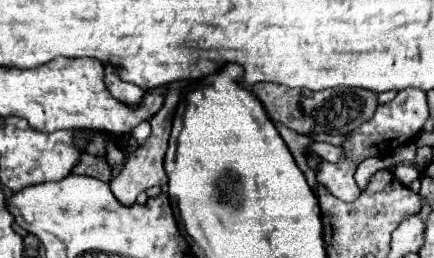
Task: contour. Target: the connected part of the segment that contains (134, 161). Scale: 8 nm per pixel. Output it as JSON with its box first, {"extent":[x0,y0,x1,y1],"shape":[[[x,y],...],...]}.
{"extent":[110,90,182,206],"shape":[[[170,90],[170,92],[168,92],[162,110],[150,120],[152,132],[150,132],[146,144],[140,146],[138,150],[134,150],[134,152],[128,156],[128,160],[126,160],[124,168],[120,170],[120,174],[110,182],[112,194],[114,194],[116,200],[120,200],[122,204],[130,206],[130,204],[136,202],[136,196],[138,196],[140,192],[144,192],[144,190],[148,190],[148,188],[152,188],[152,186],[164,186],[164,184],[166,184],[168,176],[166,176],[166,172],[164,172],[162,162],[164,162],[164,154],[166,154],[166,146],[168,146],[170,130],[172,130],[174,112],[176,112],[176,108],[178,108],[178,104],[180,104],[180,96],[182,96],[180,90]]]}

